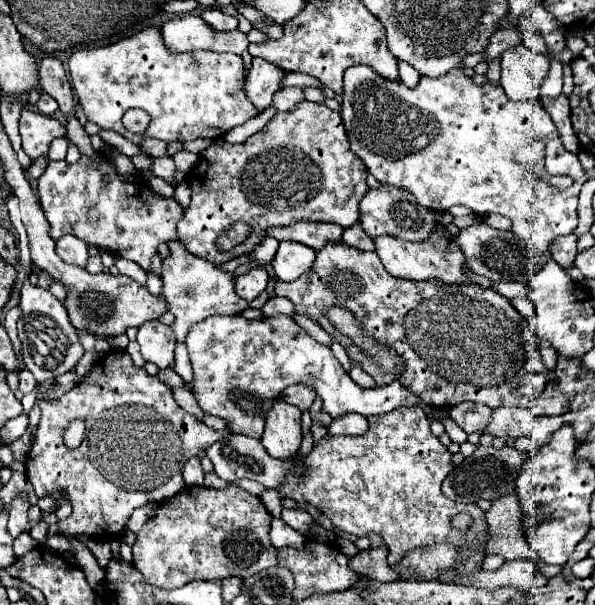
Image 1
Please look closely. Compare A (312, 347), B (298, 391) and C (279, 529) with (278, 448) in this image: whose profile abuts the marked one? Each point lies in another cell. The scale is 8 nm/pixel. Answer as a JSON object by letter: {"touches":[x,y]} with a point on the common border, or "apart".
{"A":{"touches":[264,426]},"B":{"touches":[291,404]},"C":"apart"}

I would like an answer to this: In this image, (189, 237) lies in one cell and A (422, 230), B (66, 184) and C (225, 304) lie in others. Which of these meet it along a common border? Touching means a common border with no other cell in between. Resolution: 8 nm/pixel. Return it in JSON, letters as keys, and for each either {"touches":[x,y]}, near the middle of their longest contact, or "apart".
{"A":{"touches":[359,205]},"B":{"touches":[177,223]},"C":{"touches":[196,255]}}

